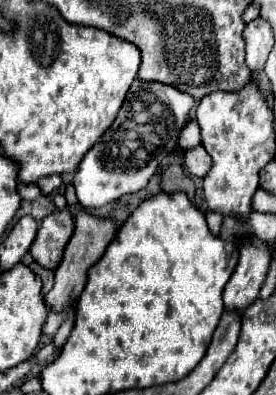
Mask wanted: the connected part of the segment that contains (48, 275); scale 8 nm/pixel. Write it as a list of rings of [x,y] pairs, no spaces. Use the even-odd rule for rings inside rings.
[[[32,262],[30,264],[30,268],[42,278],[42,282],[44,282],[44,288],[42,288],[42,292],[44,294],[48,294],[50,290],[52,290],[52,284],[54,284],[54,272],[52,270],[48,270],[48,268],[44,268],[44,266],[40,266],[38,262]]]

